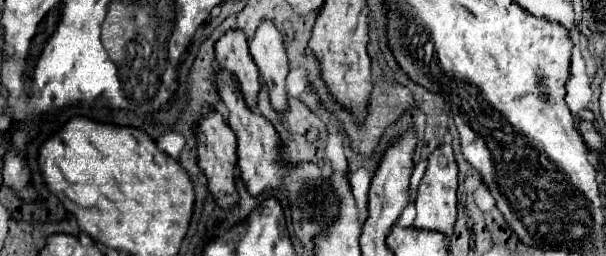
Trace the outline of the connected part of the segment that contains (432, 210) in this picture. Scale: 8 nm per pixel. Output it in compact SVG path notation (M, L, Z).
M452 144L438 146L428 156L428 168L416 192L416 200L414 200L416 218L412 226L420 230L434 230L452 236L454 222L456 222L456 188L458 188L458 166L452 152Z

